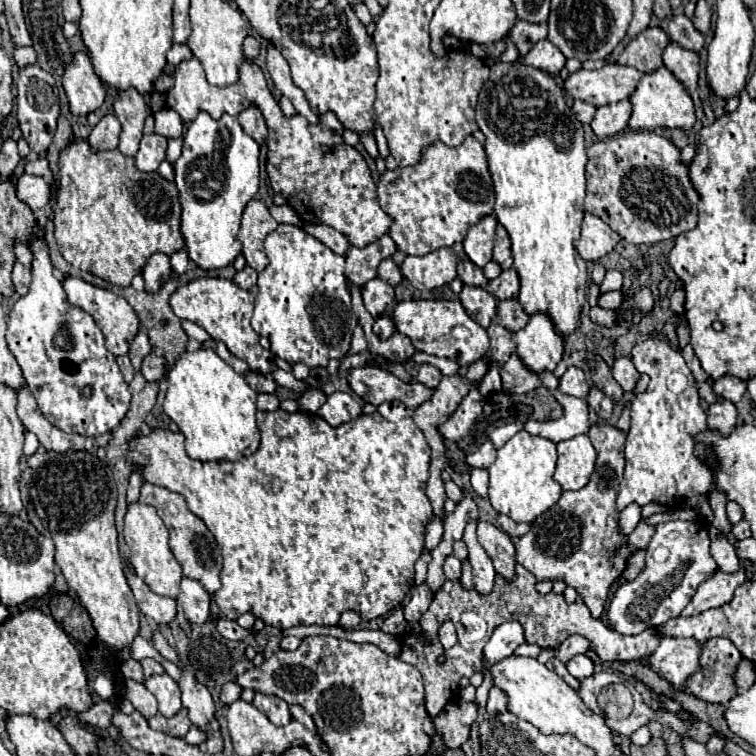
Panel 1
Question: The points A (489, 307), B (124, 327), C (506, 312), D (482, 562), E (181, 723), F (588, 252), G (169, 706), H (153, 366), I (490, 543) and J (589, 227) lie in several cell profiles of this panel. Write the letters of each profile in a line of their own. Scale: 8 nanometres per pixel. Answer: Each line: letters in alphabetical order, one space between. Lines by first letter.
A
B
C
D
E
F J
G
H
I

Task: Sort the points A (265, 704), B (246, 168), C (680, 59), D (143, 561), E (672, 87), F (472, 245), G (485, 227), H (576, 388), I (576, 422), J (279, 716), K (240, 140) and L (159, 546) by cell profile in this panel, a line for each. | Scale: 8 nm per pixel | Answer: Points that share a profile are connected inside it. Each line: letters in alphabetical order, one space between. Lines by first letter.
A J
B K
C
D L
E
F G
H
I

